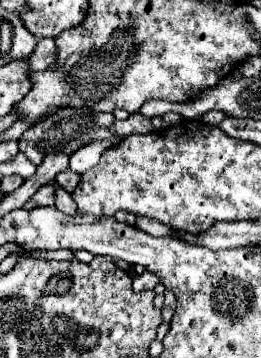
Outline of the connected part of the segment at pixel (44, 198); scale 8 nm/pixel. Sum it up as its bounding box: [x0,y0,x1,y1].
[23,184,55,210]

